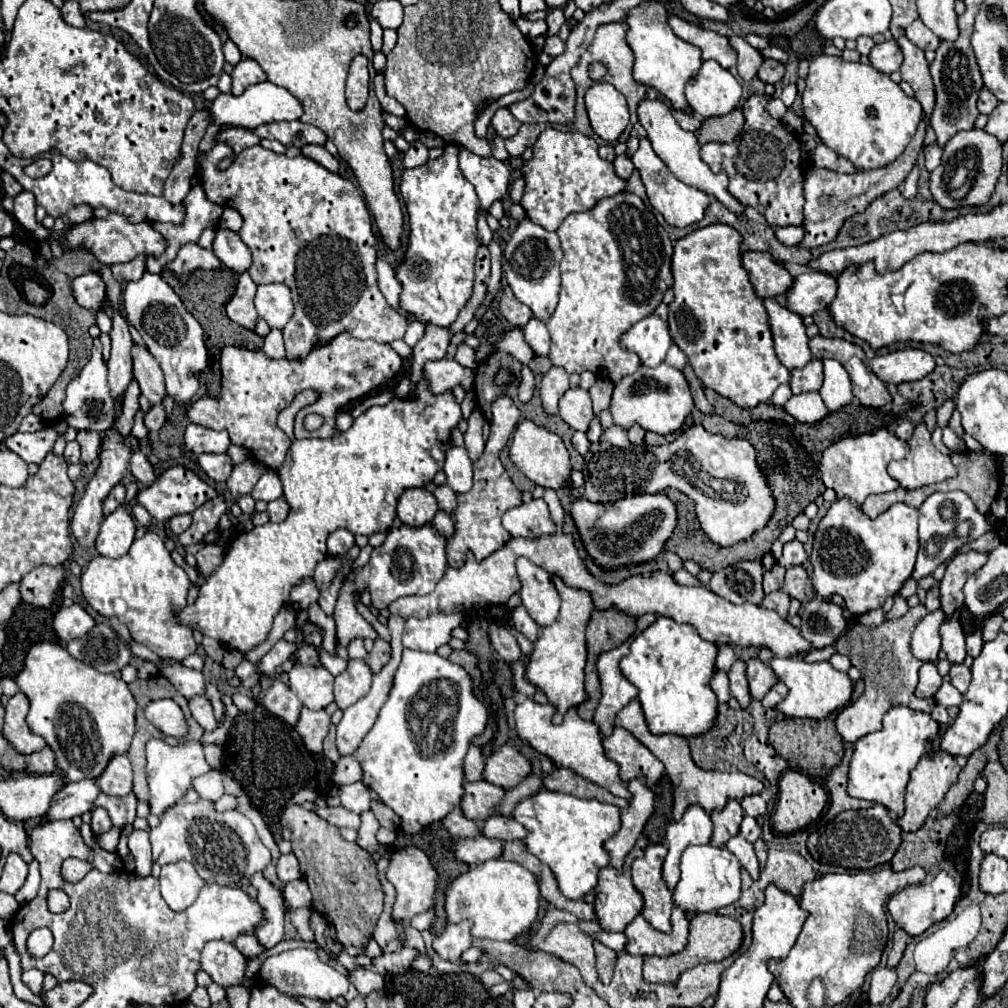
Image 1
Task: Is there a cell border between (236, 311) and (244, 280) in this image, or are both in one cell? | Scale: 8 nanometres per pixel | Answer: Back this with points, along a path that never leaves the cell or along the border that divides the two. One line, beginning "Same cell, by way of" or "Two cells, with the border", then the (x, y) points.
Same cell, by way of (248, 292)

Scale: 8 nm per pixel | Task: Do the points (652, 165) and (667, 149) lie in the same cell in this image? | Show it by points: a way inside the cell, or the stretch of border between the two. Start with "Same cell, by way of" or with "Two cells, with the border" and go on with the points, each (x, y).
Two cells, with the border (647, 137), (655, 153), (657, 153), (661, 161), (669, 167), (671, 173), (679, 181), (704, 191), (713, 199)

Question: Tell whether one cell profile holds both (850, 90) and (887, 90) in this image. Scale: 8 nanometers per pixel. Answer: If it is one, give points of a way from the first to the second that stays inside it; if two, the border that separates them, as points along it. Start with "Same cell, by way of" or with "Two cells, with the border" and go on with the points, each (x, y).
Same cell, by way of (860, 96)

